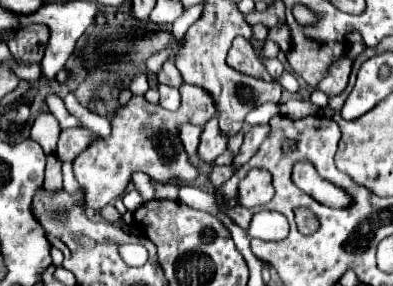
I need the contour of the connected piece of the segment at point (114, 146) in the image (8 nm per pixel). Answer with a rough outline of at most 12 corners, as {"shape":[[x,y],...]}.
{"shape":[[182,83],[182,107],[132,97],[72,163],[100,211],[136,171],[194,185],[178,125],[204,125],[208,91]]}

